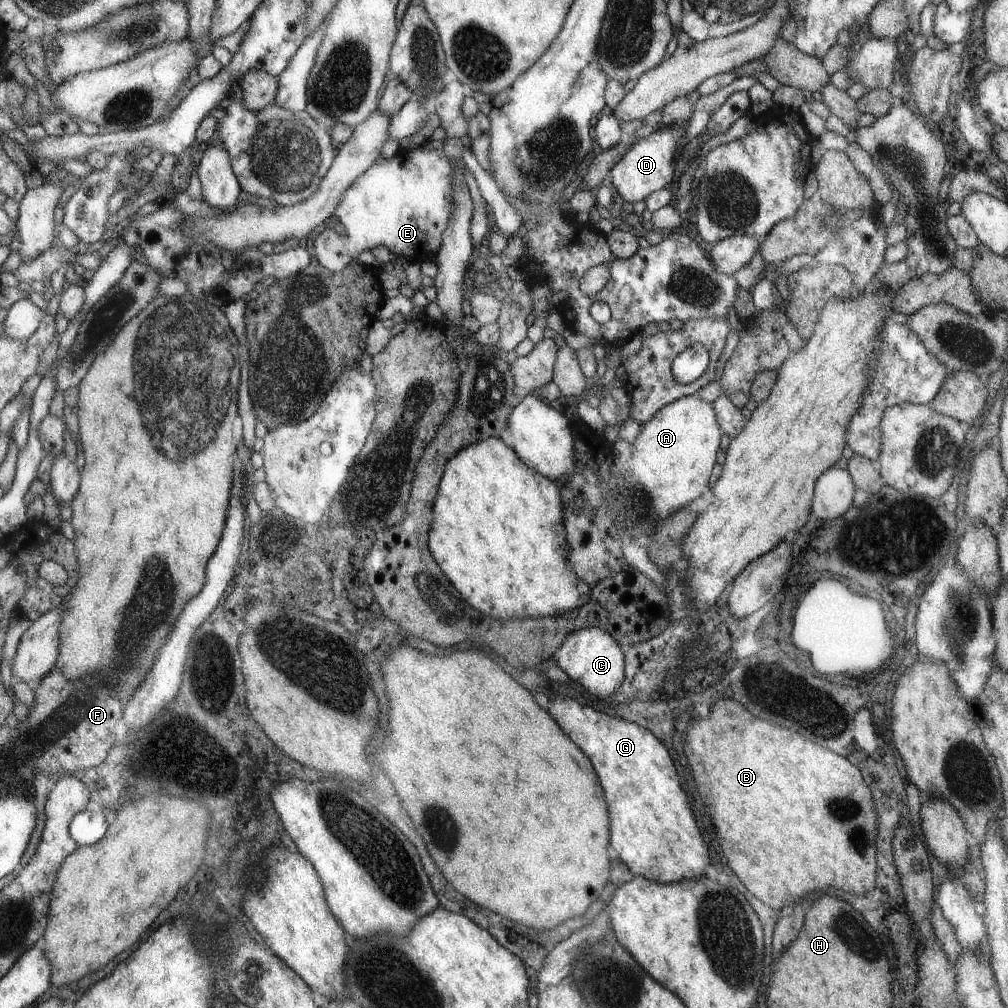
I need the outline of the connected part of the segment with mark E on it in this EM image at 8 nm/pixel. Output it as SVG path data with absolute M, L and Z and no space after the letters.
M429 138L415 149L398 150L391 158L379 156L347 186L341 202L331 210L331 216L339 220L345 234L337 234L332 229L324 229L318 234L313 241L316 259L321 266L329 268L329 272L341 272L363 250L382 245L397 258L407 258L418 263L433 261L453 211L452 181L453 174L449 175L449 160L444 154L442 141Z

